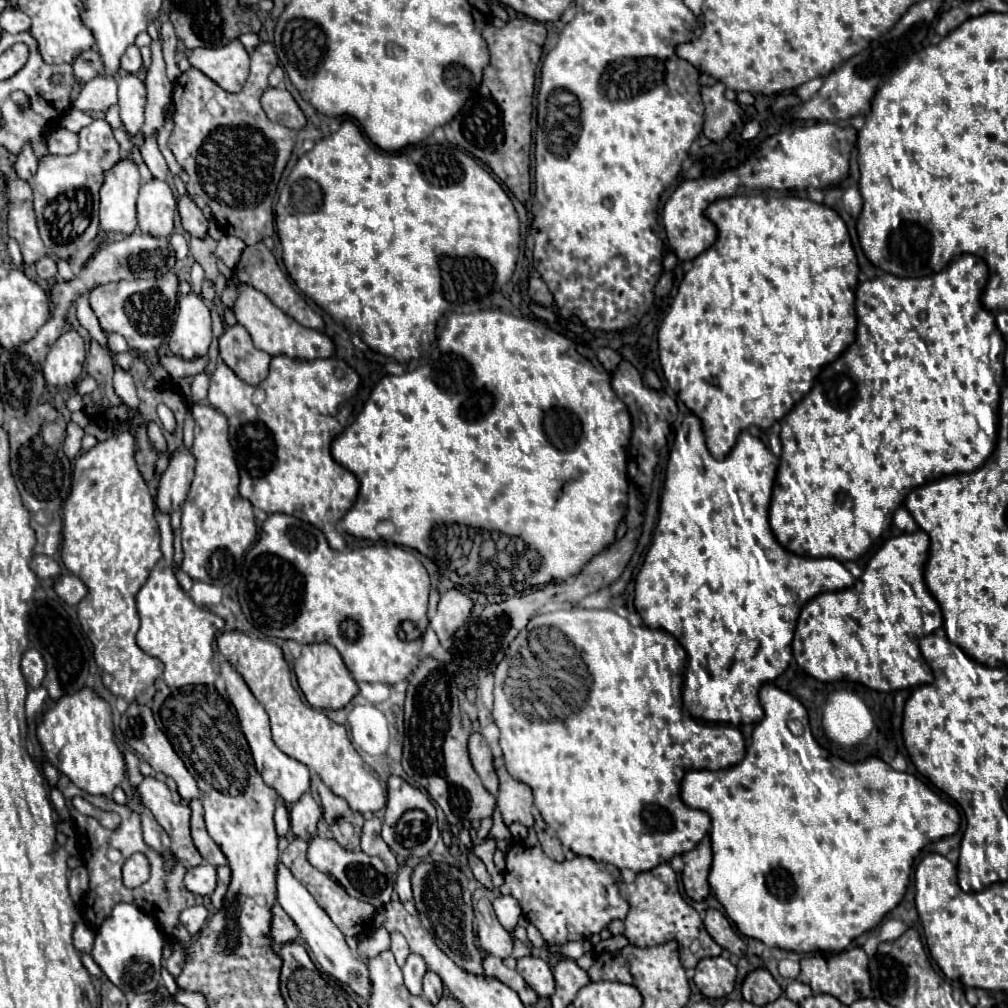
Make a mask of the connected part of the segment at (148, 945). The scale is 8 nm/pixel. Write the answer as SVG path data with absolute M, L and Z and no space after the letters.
M121 902L99 926L91 956L99 964L103 974L125 994L127 992L143 994L153 992L161 980L159 974L161 952L163 952L163 936L157 922L153 922L153 918L149 918L145 912L137 910L137 906Z

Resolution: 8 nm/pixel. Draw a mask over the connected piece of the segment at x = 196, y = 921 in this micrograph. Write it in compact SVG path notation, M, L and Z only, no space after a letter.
M191 906L191 908L185 908L181 912L181 924L185 926L185 930L189 934L197 934L205 920L207 920L207 908L205 906Z

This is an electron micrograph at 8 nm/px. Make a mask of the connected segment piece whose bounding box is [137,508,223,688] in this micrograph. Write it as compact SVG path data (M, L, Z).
M157 508L155 516L161 532L163 558L149 574L143 588L137 592L137 610L141 618L141 628L137 632L137 646L165 664L163 678L167 686L181 688L188 684L211 685L219 678L219 672L213 666L213 642L219 630L217 622L223 620L213 612L193 604L189 594L179 586L173 572L173 532L169 514Z

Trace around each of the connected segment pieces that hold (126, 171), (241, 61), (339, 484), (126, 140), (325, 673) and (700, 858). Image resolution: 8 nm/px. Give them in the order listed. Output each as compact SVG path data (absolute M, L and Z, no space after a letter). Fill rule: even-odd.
M121 158L113 170L105 172L101 186L101 230L107 234L133 234L137 226L137 192L139 192L139 170L129 158Z
M239 40L221 48L197 48L189 62L227 92L239 92L249 76L249 54Z
M275 356L269 376L259 384L265 400L253 402L255 386L240 380L219 362L209 386L209 402L229 420L229 438L241 474L239 494L267 514L289 514L317 526L333 550L345 550L337 522L359 494L357 478L331 456L331 442L347 426L359 386L357 372L337 358L295 360ZM259 422L259 432L257 432Z
M125 74L119 78L119 108L125 130L115 130L115 138L121 146L121 156L127 156L135 150L131 138L141 134L141 126L145 122L145 84L135 74Z
M325 642L303 646L301 658L295 660L295 676L297 676L299 688L303 690L307 702L313 708L339 710L339 708L345 708L355 694L359 694L359 686L353 680L351 672L347 670L341 654L331 644L325 644Z
M705 836L691 852L683 854L683 886L689 898L705 900L709 894L709 868L711 868L711 840Z

